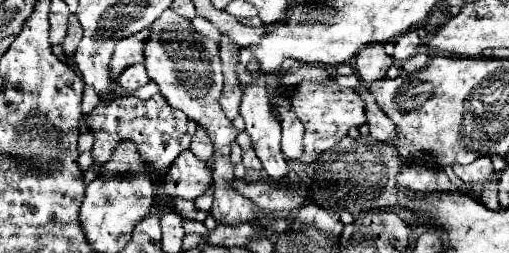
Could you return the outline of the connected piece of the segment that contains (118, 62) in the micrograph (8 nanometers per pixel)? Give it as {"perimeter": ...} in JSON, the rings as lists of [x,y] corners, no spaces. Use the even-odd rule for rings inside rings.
{"perimeter":[[[143,29],[131,37],[125,37],[115,45],[115,51],[111,57],[111,79],[117,79],[123,69],[135,63],[143,63],[143,47],[145,47],[147,35],[149,35],[149,29]]]}

